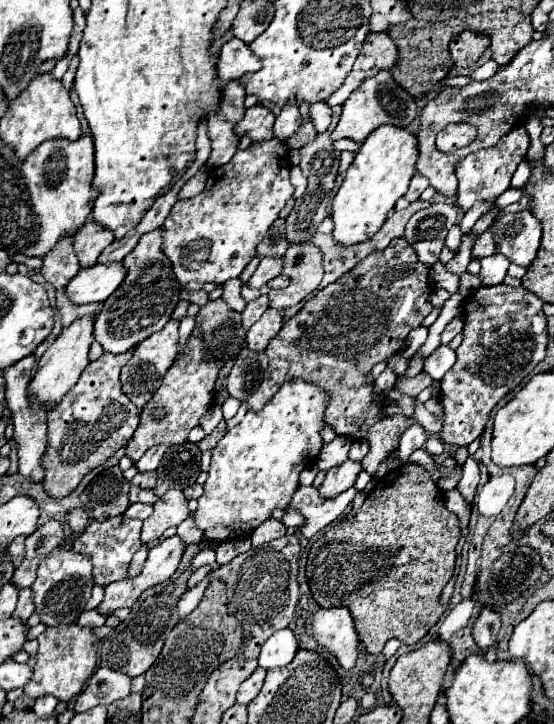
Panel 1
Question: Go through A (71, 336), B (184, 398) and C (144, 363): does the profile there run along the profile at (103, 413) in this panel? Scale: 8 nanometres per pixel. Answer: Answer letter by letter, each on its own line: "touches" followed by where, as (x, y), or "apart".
A: touches (71, 387)
B: touches (135, 429)
C: touches (121, 383)

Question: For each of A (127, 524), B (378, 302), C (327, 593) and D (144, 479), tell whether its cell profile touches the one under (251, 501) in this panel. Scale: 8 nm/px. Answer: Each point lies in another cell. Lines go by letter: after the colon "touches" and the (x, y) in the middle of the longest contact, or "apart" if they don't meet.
A: apart
B: touches (306, 381)
C: apart
D: apart

